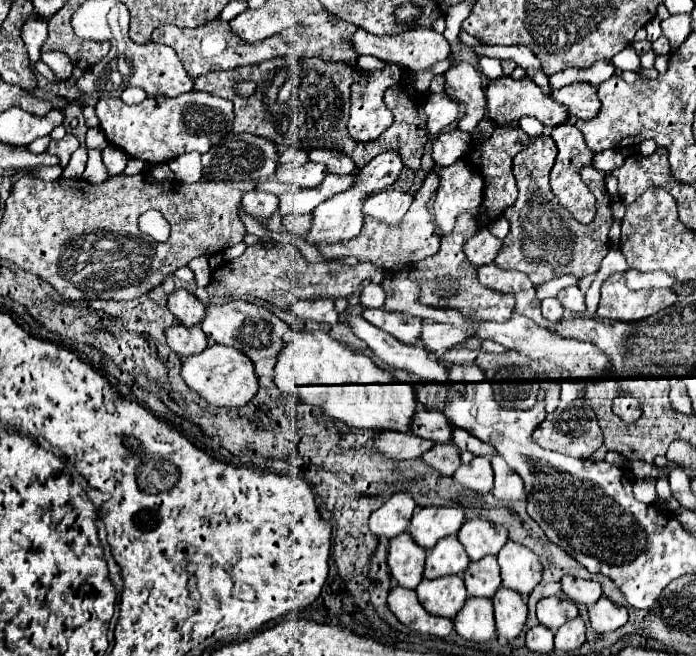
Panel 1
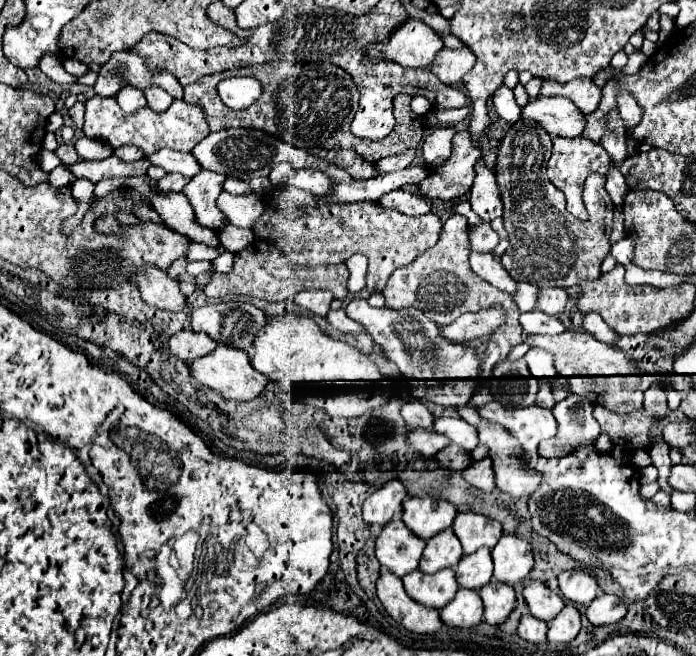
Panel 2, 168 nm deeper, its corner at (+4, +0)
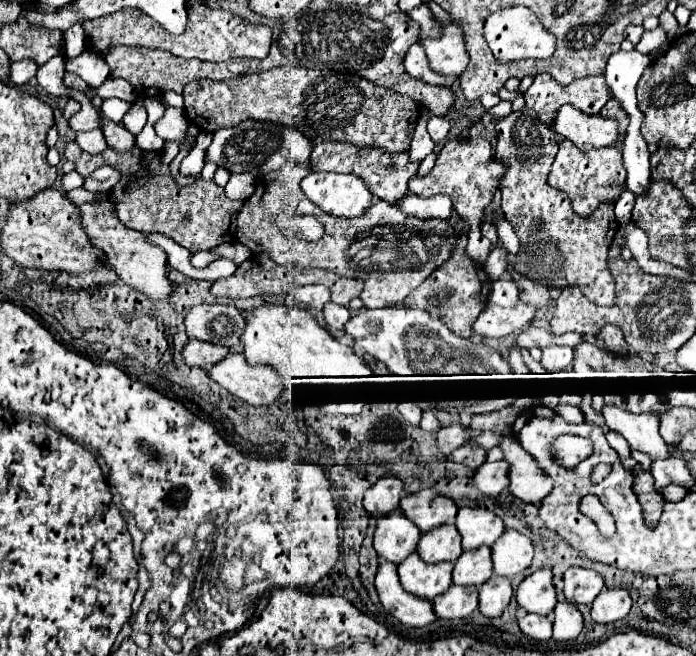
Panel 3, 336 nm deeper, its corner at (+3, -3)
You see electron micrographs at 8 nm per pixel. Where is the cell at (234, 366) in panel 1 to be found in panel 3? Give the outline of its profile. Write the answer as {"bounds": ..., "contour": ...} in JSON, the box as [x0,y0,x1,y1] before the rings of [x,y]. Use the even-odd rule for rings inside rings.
{"bounds":[209,353,285,405],"contour":[[[229,353],[209,369],[215,383],[249,405],[271,405],[285,389],[283,379],[269,365],[249,365],[243,353]]]}

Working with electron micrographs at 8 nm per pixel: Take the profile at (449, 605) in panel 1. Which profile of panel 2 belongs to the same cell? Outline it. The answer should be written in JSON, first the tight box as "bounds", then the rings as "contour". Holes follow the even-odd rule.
{"bounds":[402,570,458,610],"contour":[[[414,570],[412,574],[406,574],[402,578],[406,594],[420,602],[422,606],[434,608],[434,610],[442,610],[442,606],[446,606],[448,602],[452,602],[452,598],[458,592],[458,584],[456,584],[456,576],[454,570],[440,570],[438,574],[424,574],[420,570]]]}

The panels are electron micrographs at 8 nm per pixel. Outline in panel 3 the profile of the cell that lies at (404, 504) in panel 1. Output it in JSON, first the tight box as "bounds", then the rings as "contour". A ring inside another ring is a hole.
{"bounds":[363,475,403,517],"contour":[[[385,475],[365,491],[363,505],[369,515],[385,517],[387,513],[399,507],[401,495],[403,495],[403,481],[393,475]]]}

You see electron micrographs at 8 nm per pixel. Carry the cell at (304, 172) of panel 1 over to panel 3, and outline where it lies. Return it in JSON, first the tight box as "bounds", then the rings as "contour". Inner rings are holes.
{"bounds":[301,173,373,217],"contour":[[[311,173],[301,181],[303,193],[325,213],[335,217],[359,217],[373,205],[373,193],[353,173]]]}

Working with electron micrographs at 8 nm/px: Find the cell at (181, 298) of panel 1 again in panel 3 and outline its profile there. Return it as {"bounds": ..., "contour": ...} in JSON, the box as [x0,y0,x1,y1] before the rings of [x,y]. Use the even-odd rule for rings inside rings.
{"bounds":[77,199,173,299],"contour":[[[105,199],[101,203],[83,203],[77,207],[79,209],[79,219],[85,229],[85,235],[89,237],[91,245],[101,249],[107,257],[107,265],[131,287],[135,287],[139,293],[145,293],[147,297],[161,299],[169,297],[173,291],[171,281],[167,279],[167,255],[161,247],[153,245],[147,241],[147,237],[135,229],[127,229],[117,213],[115,205]]]}

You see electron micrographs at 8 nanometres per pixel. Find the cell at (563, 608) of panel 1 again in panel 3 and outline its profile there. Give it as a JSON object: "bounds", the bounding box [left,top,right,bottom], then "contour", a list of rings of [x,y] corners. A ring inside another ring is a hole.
{"bounds":[517,569,557,615],"contour":[[[539,569],[531,575],[527,575],[521,585],[517,587],[517,603],[527,611],[527,613],[539,613],[539,615],[549,615],[553,607],[557,605],[555,597],[555,587],[551,583],[551,571],[549,569]]]}

